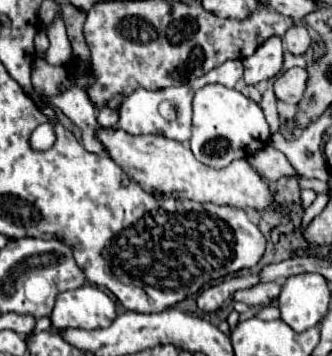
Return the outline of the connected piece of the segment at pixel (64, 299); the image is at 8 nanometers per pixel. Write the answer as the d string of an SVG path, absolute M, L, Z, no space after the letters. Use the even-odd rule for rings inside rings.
M84 284L60 294L50 314L52 326L62 328L108 328L116 318L116 302L96 286Z

